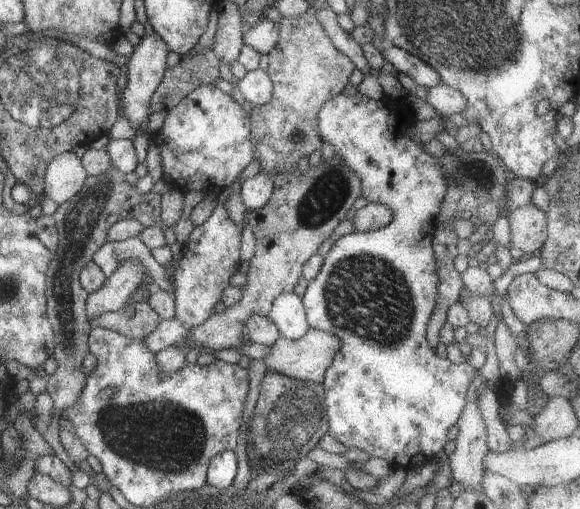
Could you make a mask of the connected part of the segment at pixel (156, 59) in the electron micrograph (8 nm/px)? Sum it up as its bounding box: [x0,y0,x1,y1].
[121,35,168,135]

